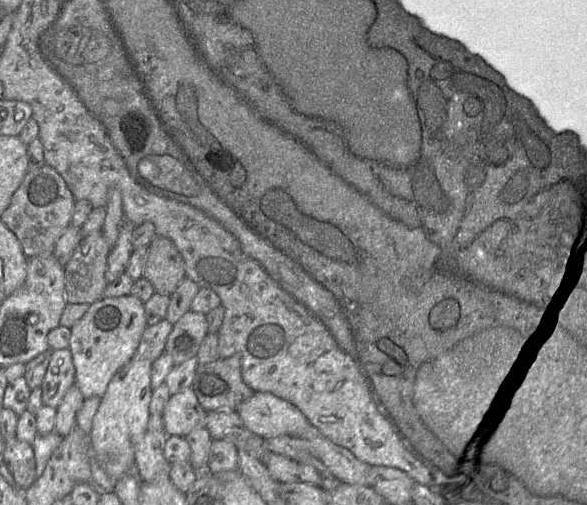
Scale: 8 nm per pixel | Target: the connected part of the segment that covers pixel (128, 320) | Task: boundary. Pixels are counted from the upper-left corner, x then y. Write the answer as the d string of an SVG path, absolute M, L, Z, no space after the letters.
M131 294L101 298L73 324L68 349L76 370L75 384L85 399L104 396L115 373L135 357L147 327L144 303Z

